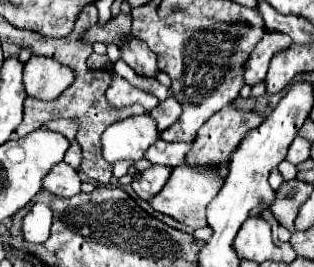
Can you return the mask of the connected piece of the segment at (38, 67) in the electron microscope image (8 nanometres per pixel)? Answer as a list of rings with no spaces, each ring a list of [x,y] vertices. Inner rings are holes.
[[[33,55],[25,63],[23,85],[29,97],[37,97],[43,101],[51,101],[59,97],[73,81],[73,73],[69,67],[61,65],[53,57]]]

